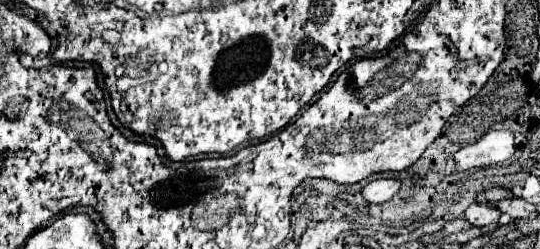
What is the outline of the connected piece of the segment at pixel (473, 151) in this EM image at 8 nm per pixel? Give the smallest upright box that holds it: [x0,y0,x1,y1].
[455,131,515,169]

